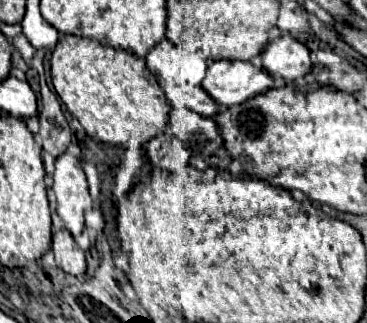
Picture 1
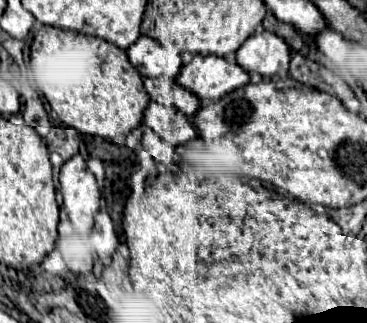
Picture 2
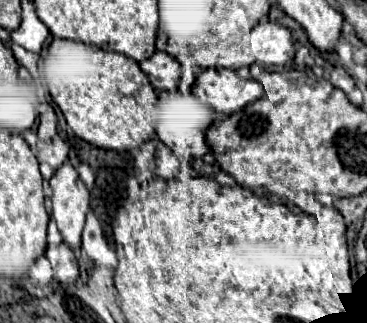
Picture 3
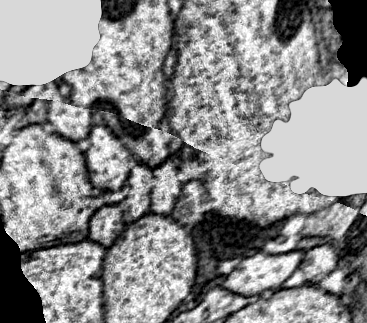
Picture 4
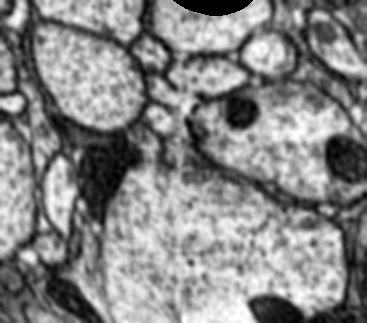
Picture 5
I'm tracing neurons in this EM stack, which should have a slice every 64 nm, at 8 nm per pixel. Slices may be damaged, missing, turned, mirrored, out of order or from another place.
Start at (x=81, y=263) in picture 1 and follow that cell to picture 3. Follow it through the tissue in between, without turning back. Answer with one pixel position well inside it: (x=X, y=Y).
(x=66, y=267)

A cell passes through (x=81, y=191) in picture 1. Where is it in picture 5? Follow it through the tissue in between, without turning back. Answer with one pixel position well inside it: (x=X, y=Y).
(x=61, y=187)

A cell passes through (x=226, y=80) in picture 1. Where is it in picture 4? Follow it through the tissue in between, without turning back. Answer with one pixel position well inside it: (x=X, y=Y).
(x=109, y=162)

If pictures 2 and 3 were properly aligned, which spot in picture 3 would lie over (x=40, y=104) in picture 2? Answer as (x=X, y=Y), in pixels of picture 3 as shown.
(x=58, y=119)

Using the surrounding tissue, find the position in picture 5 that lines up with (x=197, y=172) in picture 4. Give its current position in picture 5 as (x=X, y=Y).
(x=177, y=159)

